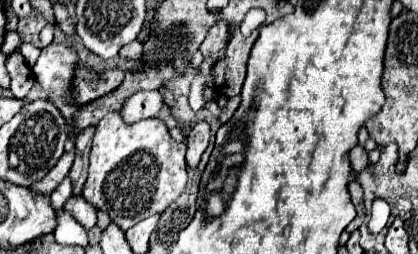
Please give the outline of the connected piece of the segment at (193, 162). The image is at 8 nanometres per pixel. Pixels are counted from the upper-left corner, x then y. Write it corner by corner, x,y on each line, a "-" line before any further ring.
199,122
191,128
189,136
187,136
187,166
195,168
201,160
201,154
205,152
205,148
209,146
209,124
207,122

